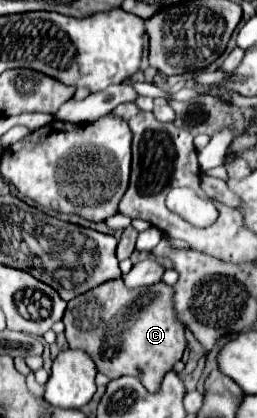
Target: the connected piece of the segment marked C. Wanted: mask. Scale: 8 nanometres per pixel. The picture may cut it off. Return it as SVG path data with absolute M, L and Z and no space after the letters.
M123 278L99 284L67 302L63 324L69 348L85 350L101 374L111 380L135 376L149 392L159 390L163 376L187 348L185 328L175 318L173 286L165 282L147 288L127 288Z

